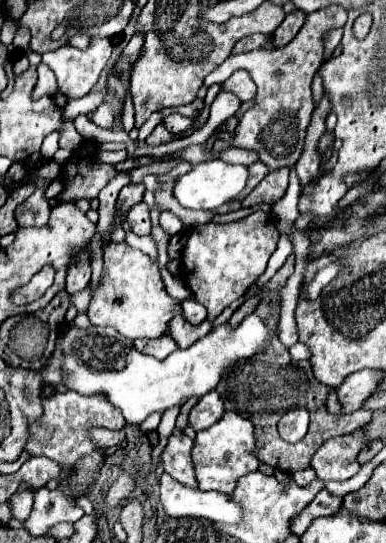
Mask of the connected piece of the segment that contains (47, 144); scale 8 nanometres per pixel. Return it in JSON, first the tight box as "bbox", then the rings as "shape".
{"bbox":[41,132,59,160],"shape":[[[53,132],[43,140],[41,146],[41,154],[45,159],[51,160],[55,152],[59,148],[59,133]]]}

